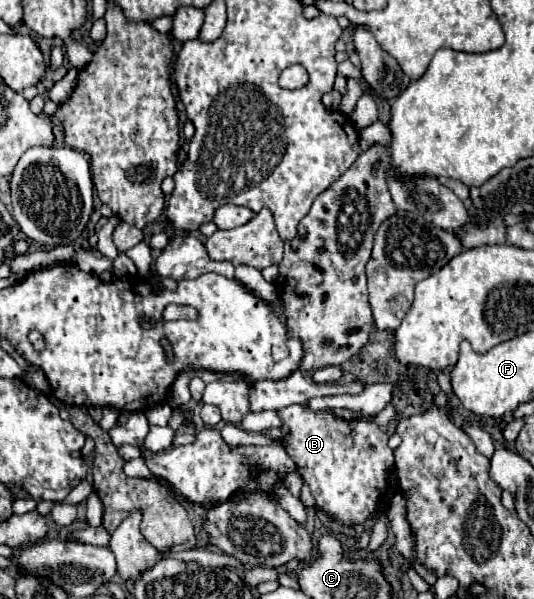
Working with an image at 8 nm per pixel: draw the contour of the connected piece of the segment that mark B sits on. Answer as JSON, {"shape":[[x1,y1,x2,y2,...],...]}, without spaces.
{"shape":[[294,404,294,406,282,408,278,410,278,416,282,420,284,448,288,456,294,460,302,480,310,486,312,496,316,498,318,510,322,510,326,516,340,522,342,526,360,526,372,514,376,514,388,490,390,472,394,470,394,456,392,456,392,448,388,446,388,432,380,430,380,426,370,418,346,420,336,416,332,410,314,412,306,404]]}

